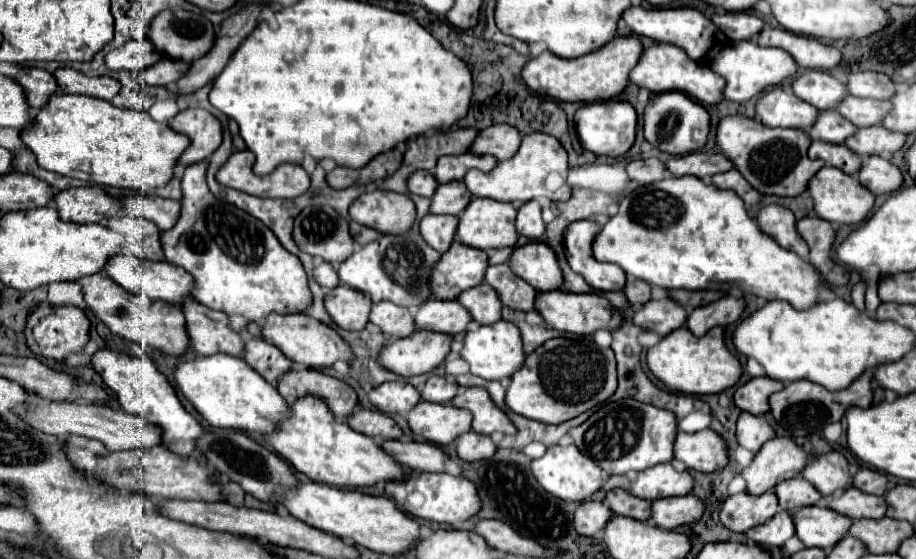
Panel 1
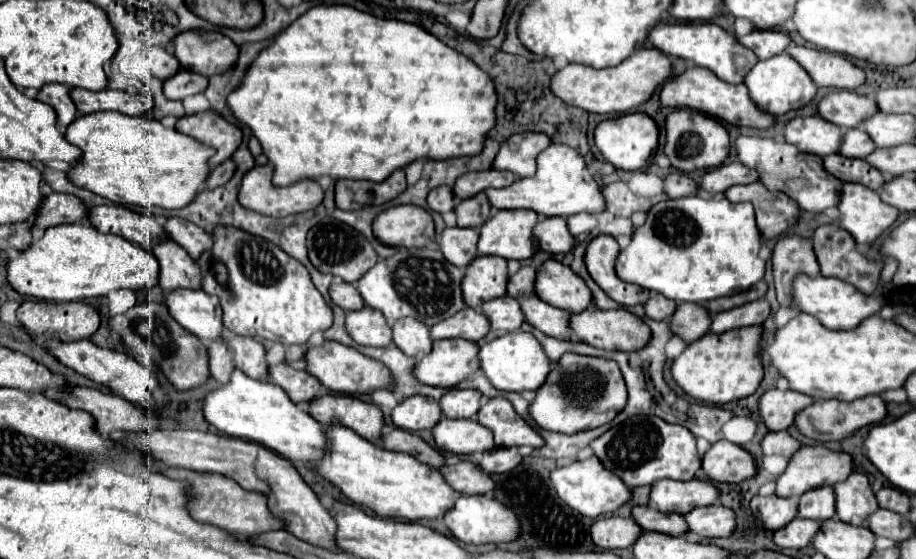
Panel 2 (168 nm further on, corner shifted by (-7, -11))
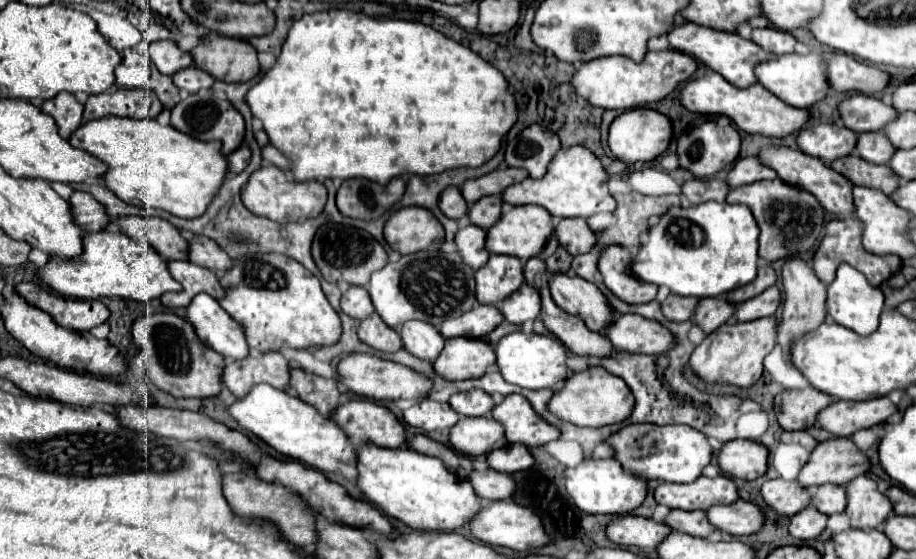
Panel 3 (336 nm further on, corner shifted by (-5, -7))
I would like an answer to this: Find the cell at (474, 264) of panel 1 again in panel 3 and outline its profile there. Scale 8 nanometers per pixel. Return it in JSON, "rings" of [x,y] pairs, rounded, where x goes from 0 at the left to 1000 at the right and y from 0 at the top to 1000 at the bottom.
{"rings":[[[537,454],[533,472],[528,472],[524,483],[520,483],[517,497],[520,497],[520,537],[524,544],[539,544],[539,540],[550,537],[552,530],[557,530],[570,508],[572,494],[570,494],[570,472],[568,472],[566,462]]]}

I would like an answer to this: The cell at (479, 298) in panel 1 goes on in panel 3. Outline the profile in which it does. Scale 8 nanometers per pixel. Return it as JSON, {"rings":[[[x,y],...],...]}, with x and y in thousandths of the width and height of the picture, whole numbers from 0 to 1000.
{"rings":[[[570,508],[563,522],[559,522],[555,533],[550,533],[544,544],[548,565],[557,580],[572,580],[574,572],[585,572],[590,558],[590,526],[576,512]]]}

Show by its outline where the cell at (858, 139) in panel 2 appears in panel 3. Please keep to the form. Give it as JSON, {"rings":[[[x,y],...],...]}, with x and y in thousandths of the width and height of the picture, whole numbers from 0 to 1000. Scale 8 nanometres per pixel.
{"rings":[[[961,233],[937,240],[934,268],[943,286],[954,290],[954,293],[967,293],[972,286],[972,279],[976,275],[976,261]]]}

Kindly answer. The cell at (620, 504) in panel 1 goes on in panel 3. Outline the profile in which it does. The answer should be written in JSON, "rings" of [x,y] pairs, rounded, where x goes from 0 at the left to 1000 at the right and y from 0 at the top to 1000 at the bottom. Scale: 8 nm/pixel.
{"rings":[[[731,912],[731,919],[725,927],[725,937],[738,952],[747,952],[753,959],[773,959],[779,945],[775,941],[775,934],[771,930],[771,916],[769,912]]]}

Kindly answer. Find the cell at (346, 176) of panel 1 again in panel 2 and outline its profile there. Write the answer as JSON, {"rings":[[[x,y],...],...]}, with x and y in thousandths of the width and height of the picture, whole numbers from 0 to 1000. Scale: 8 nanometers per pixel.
{"rings":[[[432,304],[419,326],[389,326],[389,322],[369,322],[367,326],[367,369],[371,376],[386,376],[386,361],[391,369],[417,369],[424,358],[430,358],[434,347],[443,340],[441,304]]]}

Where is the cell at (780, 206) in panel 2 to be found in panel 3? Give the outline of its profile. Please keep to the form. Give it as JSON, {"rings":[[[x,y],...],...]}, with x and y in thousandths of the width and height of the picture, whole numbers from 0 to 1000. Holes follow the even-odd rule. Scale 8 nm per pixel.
{"rings":[[[852,318],[845,322],[832,322],[832,326],[823,326],[823,329],[814,329],[808,336],[799,336],[793,351],[793,361],[797,365],[814,365],[828,404],[830,404],[830,462],[843,469],[849,462],[860,462],[860,458],[871,458],[876,451],[882,451],[889,444],[889,436],[893,440],[893,433],[900,422],[900,376],[893,365],[893,358],[878,343],[871,340],[862,329],[856,329]],[[856,365],[856,404],[847,397],[847,369]]]}

